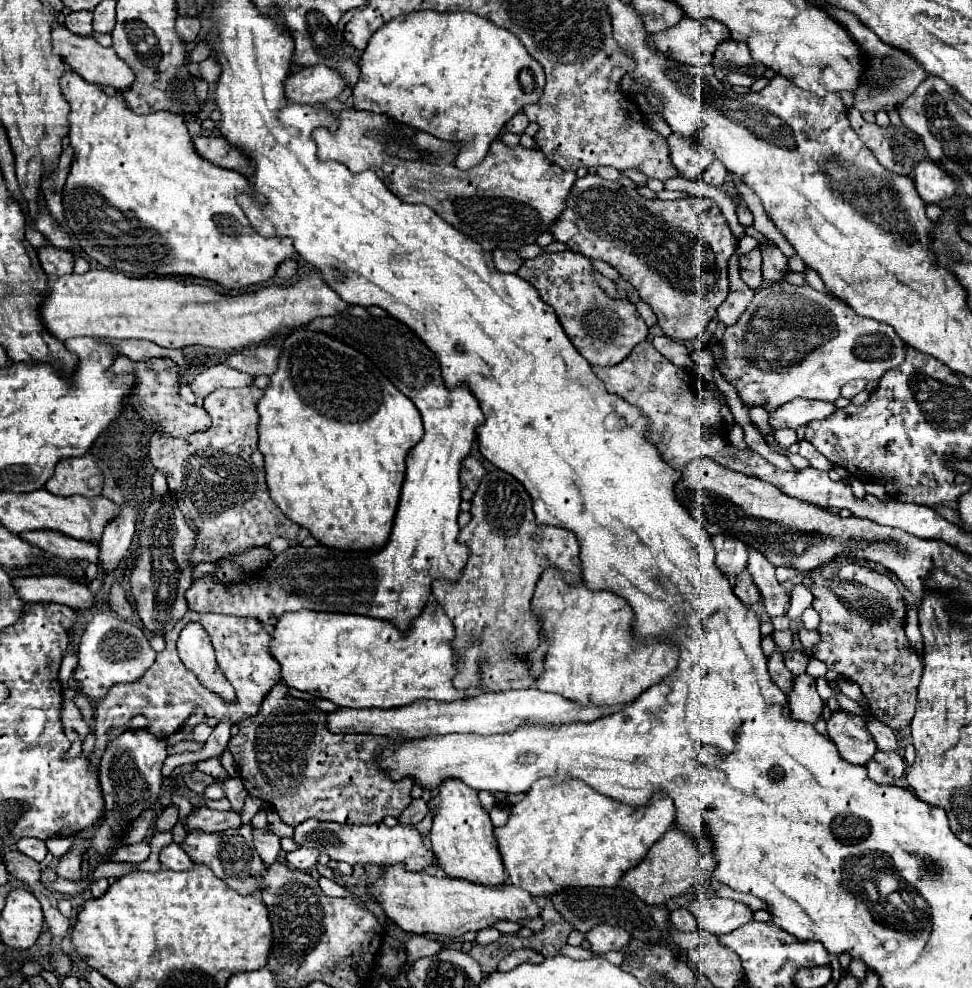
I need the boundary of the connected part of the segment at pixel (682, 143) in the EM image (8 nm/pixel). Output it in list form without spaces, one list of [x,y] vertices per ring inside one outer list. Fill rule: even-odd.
[[[671,133],[667,143],[671,149],[673,165],[679,169],[681,175],[685,175],[685,179],[697,179],[715,159],[713,153],[703,149],[697,139],[685,139]]]

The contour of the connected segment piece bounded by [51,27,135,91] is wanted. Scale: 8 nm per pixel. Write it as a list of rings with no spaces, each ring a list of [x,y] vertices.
[[[55,27],[53,35],[53,53],[59,55],[61,59],[65,59],[69,63],[69,67],[81,75],[87,83],[97,83],[97,85],[111,85],[119,91],[125,91],[131,83],[135,73],[125,65],[125,61],[119,59],[119,55],[111,49],[111,47],[103,47],[99,45],[93,37],[77,37],[71,31],[67,31],[65,27]]]

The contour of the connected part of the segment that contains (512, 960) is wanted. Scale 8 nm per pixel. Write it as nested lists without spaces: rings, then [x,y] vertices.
[[[517,949],[513,953],[509,953],[507,957],[503,957],[503,961],[499,963],[499,971],[507,971],[507,969],[515,969],[517,965],[523,963],[541,963],[545,957],[533,949]]]

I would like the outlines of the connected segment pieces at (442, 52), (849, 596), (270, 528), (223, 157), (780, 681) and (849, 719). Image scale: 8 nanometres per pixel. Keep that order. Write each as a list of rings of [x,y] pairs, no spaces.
[[[409,13],[393,19],[373,33],[359,61],[361,77],[353,89],[353,107],[357,111],[383,113],[400,125],[425,131],[441,141],[459,143],[455,167],[461,171],[479,165],[489,145],[497,139],[503,125],[525,105],[537,103],[545,73],[541,65],[527,53],[511,31],[493,25],[475,13]]]
[[[829,561],[825,565],[819,565],[811,573],[813,585],[809,591],[813,593],[813,609],[819,613],[819,643],[813,647],[813,657],[823,661],[827,669],[849,677],[859,683],[863,695],[869,701],[869,707],[875,717],[879,717],[881,723],[889,725],[891,729],[903,729],[911,723],[915,715],[915,703],[917,703],[917,685],[923,673],[923,661],[915,653],[915,649],[909,645],[905,635],[905,601],[891,581],[891,577],[881,575],[877,571],[871,571],[857,563],[837,563]]]
[[[255,385],[245,389],[217,389],[205,397],[203,407],[213,419],[213,425],[205,433],[195,433],[189,435],[187,439],[153,433],[149,441],[149,457],[155,469],[167,477],[169,493],[175,495],[177,507],[181,509],[187,525],[197,533],[195,547],[189,557],[193,565],[203,561],[217,561],[221,557],[227,557],[229,553],[245,551],[249,547],[269,545],[275,537],[293,541],[299,533],[299,527],[291,519],[285,519],[279,507],[271,501],[265,483],[265,471],[257,469],[251,461],[251,453],[253,449],[257,449],[257,423],[259,423],[257,403],[261,397],[263,389]]]
[[[197,135],[197,137],[193,137],[193,143],[195,143],[197,153],[201,157],[205,157],[207,161],[211,161],[213,165],[239,171],[245,177],[249,177],[253,173],[253,165],[249,163],[249,157],[245,157],[245,153],[241,153],[241,149],[229,145],[225,137]]]
[[[775,647],[775,651],[769,655],[769,675],[771,675],[773,683],[783,693],[789,691],[789,685],[793,681],[793,673],[789,673],[789,669],[785,667],[785,657],[783,657],[783,651],[779,647]]]
[[[841,707],[827,719],[827,733],[841,757],[849,763],[865,765],[877,751],[873,737],[869,737],[865,729],[863,717]]]

